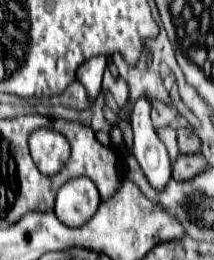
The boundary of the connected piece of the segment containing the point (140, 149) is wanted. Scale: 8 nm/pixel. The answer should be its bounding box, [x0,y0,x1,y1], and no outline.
[129,95,171,191]

